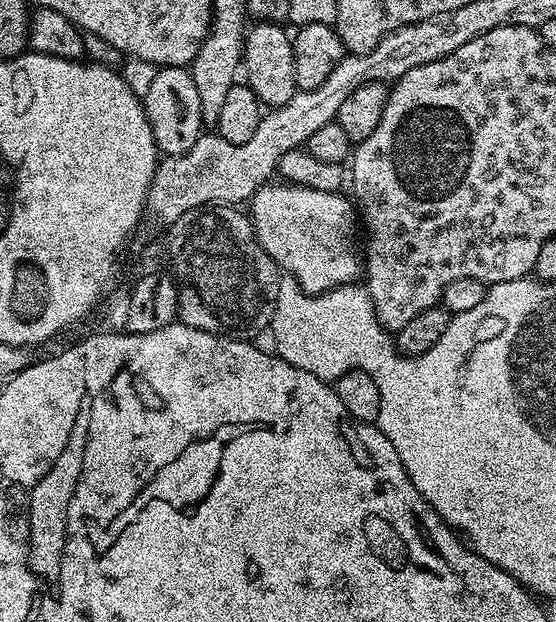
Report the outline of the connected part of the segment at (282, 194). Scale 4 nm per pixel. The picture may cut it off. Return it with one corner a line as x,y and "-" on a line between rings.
265,184
250,199
250,217
256,227
256,239
262,248
275,260
285,275
296,281
296,285
306,294
326,294
329,290
337,290
357,281
362,274
362,254
356,250
356,226
358,230
358,214
353,203
348,202
340,192
318,192
314,188
279,184

